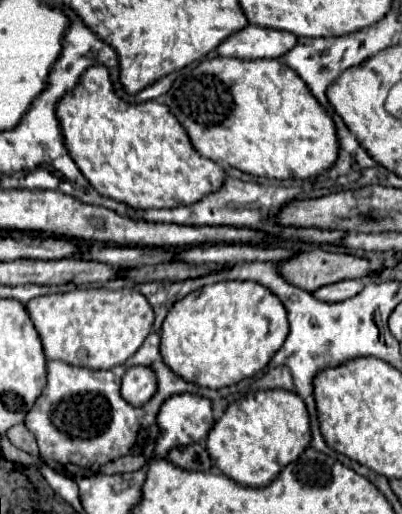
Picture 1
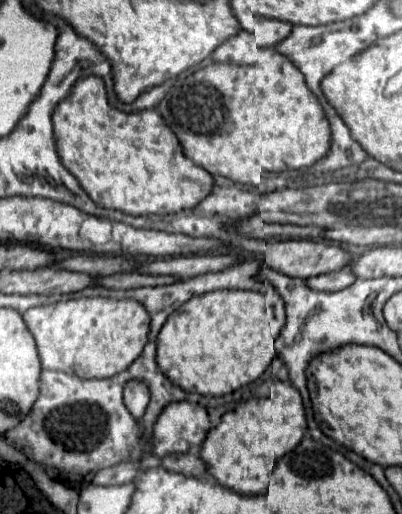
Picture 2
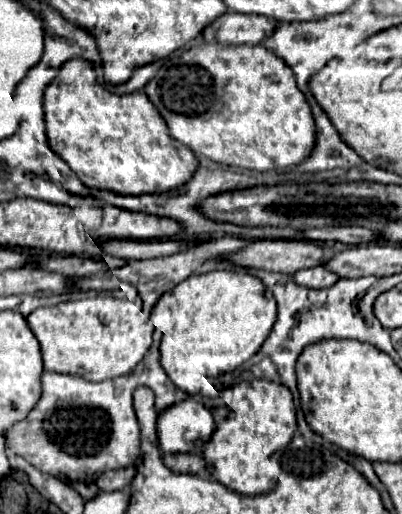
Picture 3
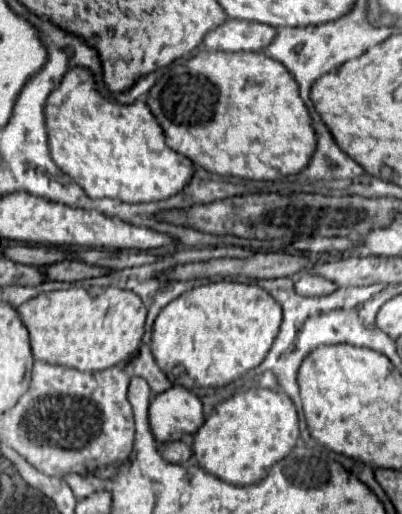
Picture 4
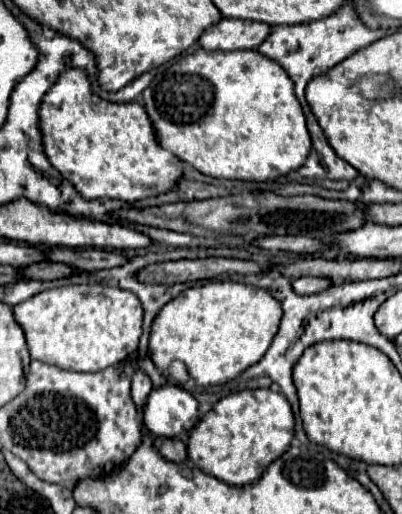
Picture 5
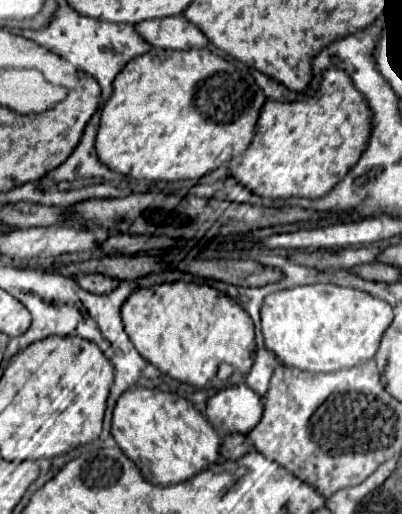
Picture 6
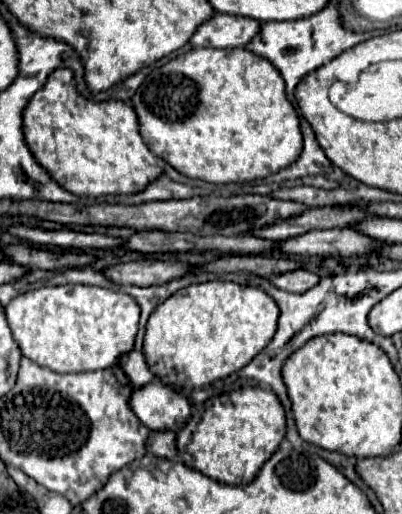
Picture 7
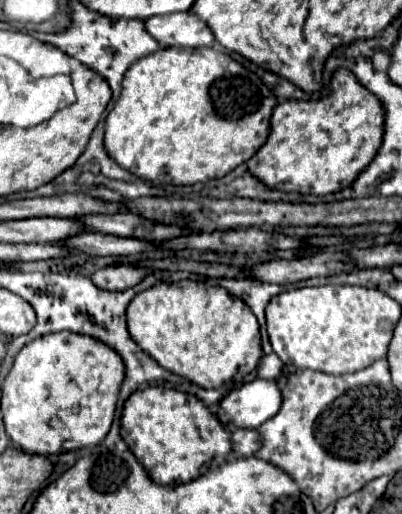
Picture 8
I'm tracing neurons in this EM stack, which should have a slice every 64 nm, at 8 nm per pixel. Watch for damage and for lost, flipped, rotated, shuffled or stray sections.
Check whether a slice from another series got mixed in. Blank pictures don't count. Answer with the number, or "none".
none

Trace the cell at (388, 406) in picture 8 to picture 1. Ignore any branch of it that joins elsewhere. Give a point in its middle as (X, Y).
(80, 420)

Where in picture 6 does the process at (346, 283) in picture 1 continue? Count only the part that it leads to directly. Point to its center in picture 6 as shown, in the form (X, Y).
(98, 284)

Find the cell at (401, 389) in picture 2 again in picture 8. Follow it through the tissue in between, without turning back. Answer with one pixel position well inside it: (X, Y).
(61, 391)

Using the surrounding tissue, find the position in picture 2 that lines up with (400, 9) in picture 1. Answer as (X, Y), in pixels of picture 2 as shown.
(400, 0)

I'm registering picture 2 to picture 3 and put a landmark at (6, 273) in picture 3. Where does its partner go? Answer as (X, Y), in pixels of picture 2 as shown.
(0, 272)

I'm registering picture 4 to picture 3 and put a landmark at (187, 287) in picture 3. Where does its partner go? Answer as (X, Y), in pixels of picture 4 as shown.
(193, 297)

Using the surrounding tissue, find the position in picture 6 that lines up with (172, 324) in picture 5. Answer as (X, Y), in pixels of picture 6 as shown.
(229, 324)

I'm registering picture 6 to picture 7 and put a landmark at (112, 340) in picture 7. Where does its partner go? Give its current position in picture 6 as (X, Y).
(289, 340)

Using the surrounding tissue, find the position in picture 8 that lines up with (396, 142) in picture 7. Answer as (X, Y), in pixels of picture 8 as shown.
(5, 142)

